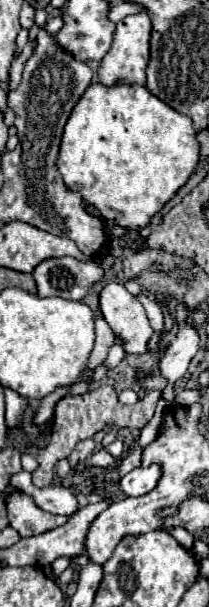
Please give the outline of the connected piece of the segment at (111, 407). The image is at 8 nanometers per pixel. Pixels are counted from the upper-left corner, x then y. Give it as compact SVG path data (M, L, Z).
M100 386L100 388L90 390L86 394L80 394L80 396L60 398L56 402L54 416L52 416L52 426L54 426L52 428L52 438L46 444L40 444L40 446L38 444L28 444L26 446L26 452L38 460L38 468L32 472L32 482L38 488L44 488L46 484L52 484L52 476L54 476L52 468L56 466L56 462L66 458L80 440L92 438L98 430L102 430L108 424L118 424L120 428L144 428L150 422L150 418L154 416L154 408L156 408L158 398L160 398L160 392L148 392L136 404L124 406L124 404L118 402L116 390L112 386Z

